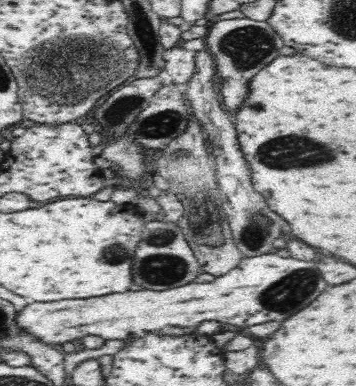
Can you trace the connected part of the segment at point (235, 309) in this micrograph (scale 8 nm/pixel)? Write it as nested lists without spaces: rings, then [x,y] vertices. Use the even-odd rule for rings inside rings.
[[[275,252],[242,262],[222,278],[212,282],[192,282],[174,290],[138,290],[124,294],[106,294],[100,298],[74,298],[60,302],[34,302],[18,312],[20,330],[32,334],[44,344],[64,344],[84,336],[102,336],[106,340],[124,340],[140,330],[154,332],[164,326],[198,326],[206,320],[218,320],[234,326],[254,326],[260,322],[284,322],[300,312],[320,292],[326,282],[318,272],[318,262],[302,262],[296,258],[281,258]]]

